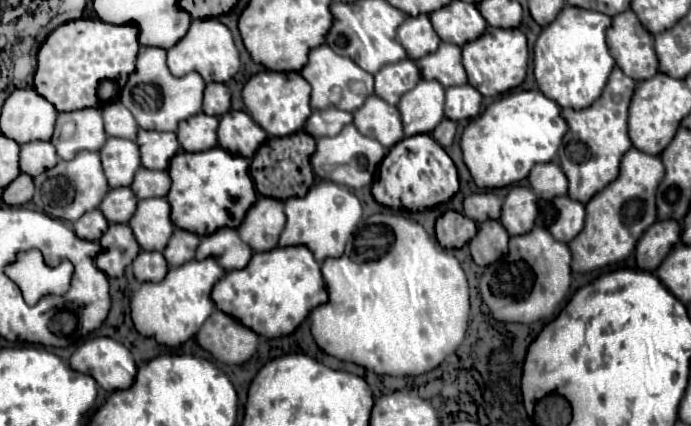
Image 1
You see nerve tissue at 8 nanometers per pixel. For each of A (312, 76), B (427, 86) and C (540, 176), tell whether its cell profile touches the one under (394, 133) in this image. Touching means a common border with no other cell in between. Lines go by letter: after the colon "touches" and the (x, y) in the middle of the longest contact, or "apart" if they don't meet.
A: touches (363, 103)
B: touches (401, 120)
C: apart

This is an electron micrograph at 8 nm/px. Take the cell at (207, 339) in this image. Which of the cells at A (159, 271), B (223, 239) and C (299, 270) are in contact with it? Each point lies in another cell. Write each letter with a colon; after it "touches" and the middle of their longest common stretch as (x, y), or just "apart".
A: apart
B: apart
C: touches (238, 321)

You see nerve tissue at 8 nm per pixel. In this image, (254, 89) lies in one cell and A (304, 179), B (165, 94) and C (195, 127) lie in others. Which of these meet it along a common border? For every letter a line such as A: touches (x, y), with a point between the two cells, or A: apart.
A: touches (286, 136)
B: apart
C: apart

